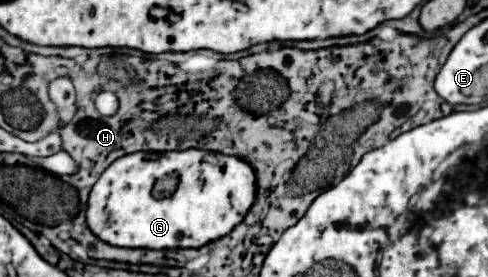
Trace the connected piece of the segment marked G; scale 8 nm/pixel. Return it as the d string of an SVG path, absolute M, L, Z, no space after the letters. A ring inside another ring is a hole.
M181 150L163 152L157 158L149 158L145 152L135 152L115 160L95 182L89 204L87 204L87 224L91 232L119 248L151 248L151 250L171 250L171 248L201 248L225 234L229 234L249 212L255 202L255 172L253 168L237 156L225 156L207 150ZM177 174L177 190L165 198L155 198L151 194L155 182L163 176Z

